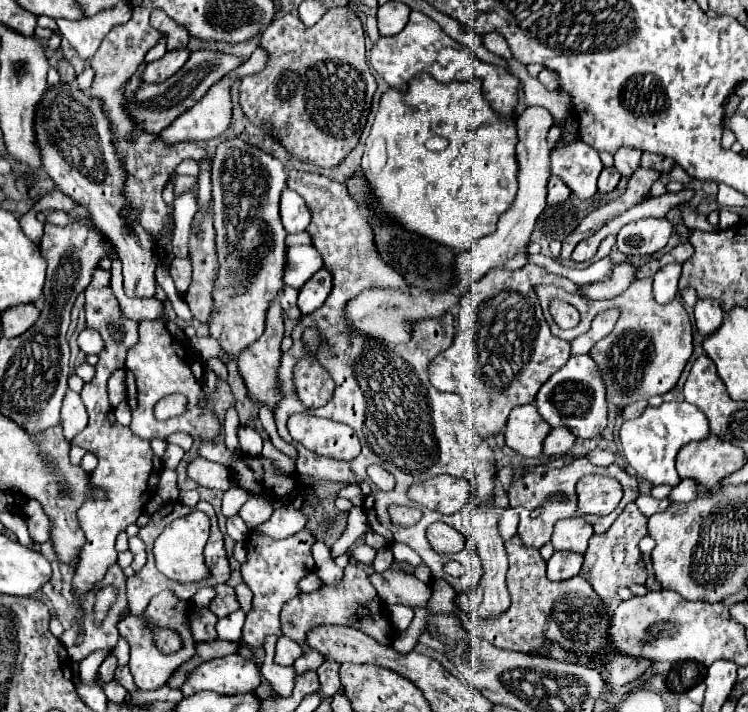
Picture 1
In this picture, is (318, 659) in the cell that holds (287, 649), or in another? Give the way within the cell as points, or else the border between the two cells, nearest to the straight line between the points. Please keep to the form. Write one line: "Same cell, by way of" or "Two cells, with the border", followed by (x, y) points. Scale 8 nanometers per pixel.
Two cells, with the border (294, 665), (295, 661), (299, 659), (301, 656), (303, 656), (304, 650), (301, 647), (301, 645)

